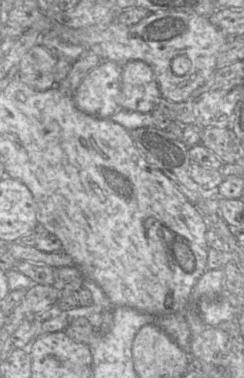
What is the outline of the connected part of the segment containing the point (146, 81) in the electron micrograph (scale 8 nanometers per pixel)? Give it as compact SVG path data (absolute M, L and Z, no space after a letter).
M141 60L122 63L119 107L149 113L157 107L160 90L151 67Z

